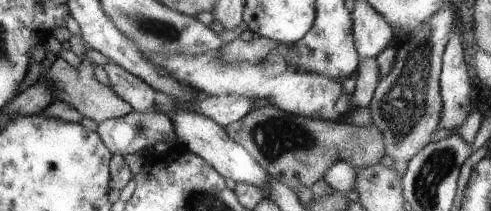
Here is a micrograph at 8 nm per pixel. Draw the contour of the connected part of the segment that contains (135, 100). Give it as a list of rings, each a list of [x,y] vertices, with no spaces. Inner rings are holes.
[[[109,61],[103,66],[110,80],[110,87],[136,112],[147,113],[154,110],[156,91],[134,74],[120,65]]]

